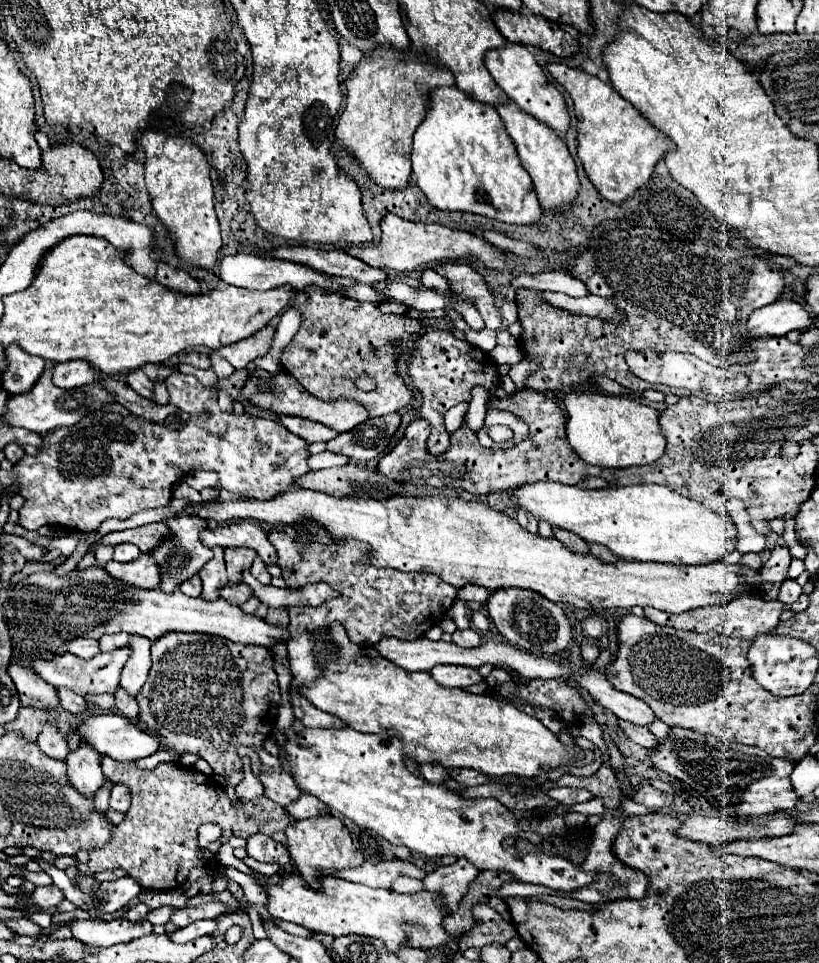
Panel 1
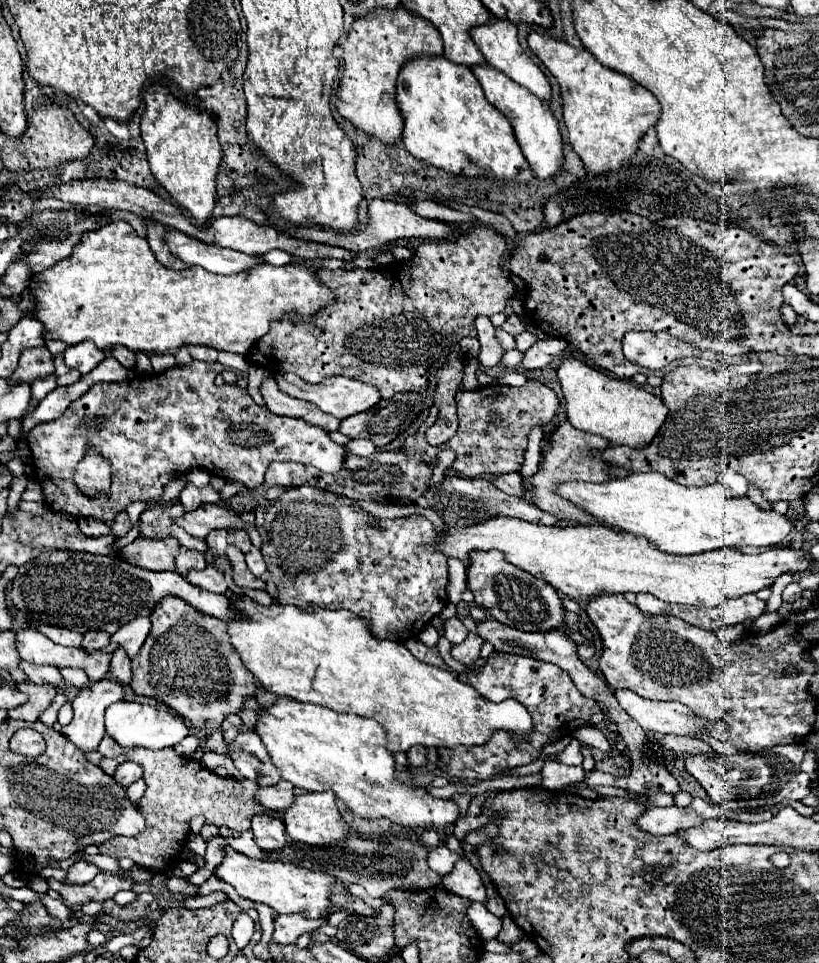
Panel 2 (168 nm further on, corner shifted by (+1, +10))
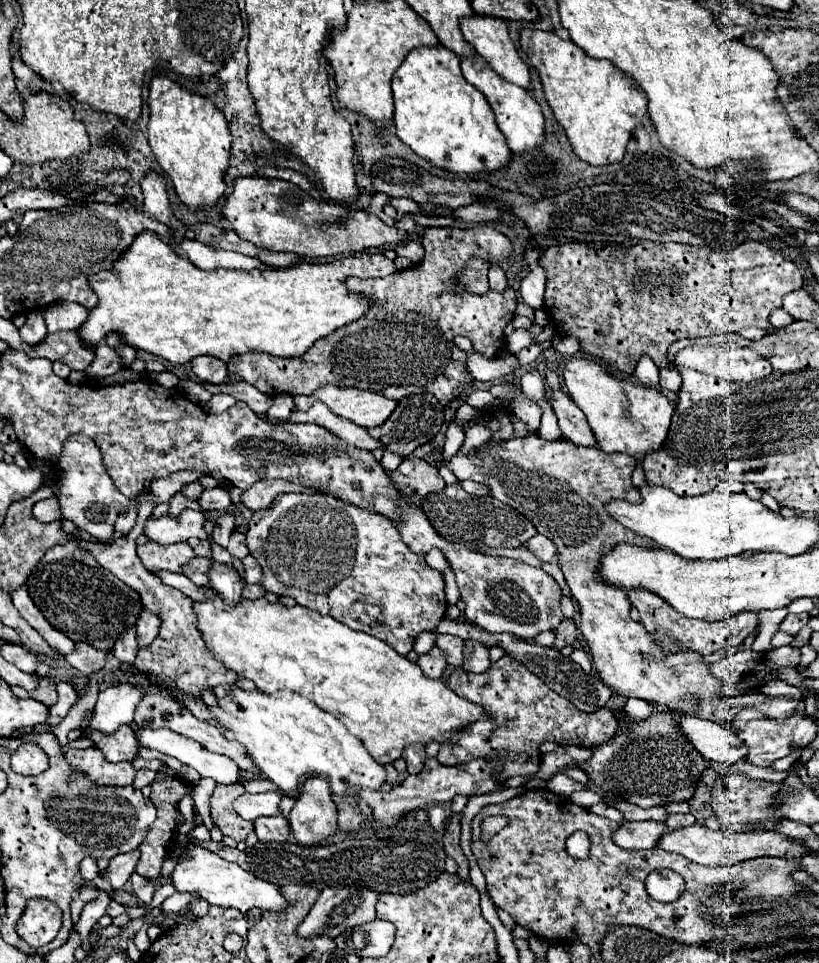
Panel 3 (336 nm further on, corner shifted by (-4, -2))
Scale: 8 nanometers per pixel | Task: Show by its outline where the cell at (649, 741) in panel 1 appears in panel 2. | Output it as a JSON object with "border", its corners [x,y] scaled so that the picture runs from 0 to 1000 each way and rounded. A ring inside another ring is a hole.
{"border":[[[795,762],[795,768],[805,771],[807,775],[812,775],[814,779],[822,779],[829,785],[836,785],[836,783],[871,783],[866,773],[861,773],[856,768],[849,768],[849,766],[839,766],[839,764]]]}

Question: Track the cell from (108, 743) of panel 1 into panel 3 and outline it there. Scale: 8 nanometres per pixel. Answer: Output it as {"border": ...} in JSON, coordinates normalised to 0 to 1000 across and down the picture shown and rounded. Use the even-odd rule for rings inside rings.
{"border":[[[173,756],[171,760],[166,760],[166,766],[173,775],[193,779],[203,785],[212,785],[222,793],[242,800],[247,808],[261,808],[266,814],[295,814],[298,806],[291,800],[288,791],[283,791],[283,787],[274,787],[264,781],[256,781],[242,771],[225,766],[205,756]]]}

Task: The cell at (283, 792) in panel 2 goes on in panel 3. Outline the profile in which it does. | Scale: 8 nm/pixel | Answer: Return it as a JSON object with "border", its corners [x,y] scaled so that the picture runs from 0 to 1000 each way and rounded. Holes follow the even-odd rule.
{"border":[[[320,822],[320,825],[295,825],[286,831],[286,841],[298,852],[313,852],[317,847],[337,847],[342,845],[339,833],[344,825],[342,822]]]}

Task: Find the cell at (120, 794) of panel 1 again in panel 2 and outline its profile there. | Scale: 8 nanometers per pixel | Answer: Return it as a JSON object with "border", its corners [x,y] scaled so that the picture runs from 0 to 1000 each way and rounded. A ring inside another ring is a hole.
{"border":[[[150,791],[150,793],[143,795],[138,808],[140,808],[140,812],[145,812],[155,820],[162,812],[167,812],[172,808],[172,804],[175,804],[175,798],[170,793],[165,793],[165,791]]]}

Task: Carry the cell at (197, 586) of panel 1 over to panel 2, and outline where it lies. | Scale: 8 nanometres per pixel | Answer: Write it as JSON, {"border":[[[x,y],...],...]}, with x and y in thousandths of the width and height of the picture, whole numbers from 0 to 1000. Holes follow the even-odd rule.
{"border":[[[223,571],[216,577],[216,596],[228,598],[228,592],[248,592],[250,586],[250,577],[241,571]]]}

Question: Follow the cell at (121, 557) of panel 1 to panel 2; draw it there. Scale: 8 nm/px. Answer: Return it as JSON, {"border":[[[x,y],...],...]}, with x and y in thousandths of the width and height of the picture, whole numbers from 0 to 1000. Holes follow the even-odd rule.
{"border":[[[148,532],[148,534],[143,534],[143,536],[140,536],[140,544],[136,546],[136,550],[138,550],[140,559],[150,559],[150,557],[155,557],[160,548],[162,548],[162,544],[158,542],[158,538],[155,538],[155,532]]]}

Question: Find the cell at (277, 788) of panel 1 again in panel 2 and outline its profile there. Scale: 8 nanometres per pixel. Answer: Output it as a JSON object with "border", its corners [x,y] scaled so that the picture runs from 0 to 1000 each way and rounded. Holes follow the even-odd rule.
{"border":[[[294,760],[287,768],[277,771],[277,781],[302,810],[316,816],[336,816],[336,812],[343,812],[341,800],[331,795],[331,785],[311,760]]]}

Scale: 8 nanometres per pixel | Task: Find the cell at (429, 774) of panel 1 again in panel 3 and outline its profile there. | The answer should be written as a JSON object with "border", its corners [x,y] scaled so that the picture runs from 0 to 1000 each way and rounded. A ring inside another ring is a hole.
{"border":[[[498,775],[498,779],[493,779],[491,787],[496,789],[498,793],[498,804],[510,804],[518,795],[518,789],[520,789],[520,781],[518,781],[520,775]]]}

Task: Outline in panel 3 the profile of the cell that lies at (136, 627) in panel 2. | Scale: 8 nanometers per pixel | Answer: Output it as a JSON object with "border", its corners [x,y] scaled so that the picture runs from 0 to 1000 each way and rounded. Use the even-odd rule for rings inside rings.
{"border":[[[173,631],[171,636],[171,642],[166,646],[166,654],[168,654],[168,671],[181,671],[190,658],[193,658],[193,652],[195,652],[195,642],[193,638]]]}

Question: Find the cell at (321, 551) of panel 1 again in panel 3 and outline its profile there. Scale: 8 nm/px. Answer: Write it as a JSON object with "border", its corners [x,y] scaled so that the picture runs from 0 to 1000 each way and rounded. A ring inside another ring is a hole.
{"border":[[[344,513],[342,517],[337,517],[337,521],[332,521],[330,528],[308,534],[300,557],[305,575],[320,588],[317,606],[327,615],[335,615],[339,619],[357,619],[364,627],[383,631],[393,638],[403,638],[410,644],[425,648],[430,654],[449,656],[481,671],[488,681],[496,681],[503,675],[503,669],[513,656],[530,654],[542,642],[545,621],[540,596],[527,592],[520,586],[518,577],[501,573],[498,567],[491,563],[488,552],[476,544],[474,538],[464,538],[464,534],[452,534],[398,513]],[[440,619],[449,619],[452,623],[457,623],[457,627],[466,629],[469,642],[464,648],[447,650],[427,640],[427,629]]]}

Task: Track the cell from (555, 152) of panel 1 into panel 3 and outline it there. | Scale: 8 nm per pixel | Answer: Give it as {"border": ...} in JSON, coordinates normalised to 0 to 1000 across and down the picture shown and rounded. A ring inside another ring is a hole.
{"border":[[[586,56],[562,60],[562,71],[564,71],[567,81],[593,100],[598,112],[606,118],[606,129],[615,137],[618,147],[625,158],[645,158],[664,147],[664,120],[662,120],[657,106],[650,102],[650,98],[645,93],[640,93],[630,87],[623,87],[620,83],[608,79]]]}

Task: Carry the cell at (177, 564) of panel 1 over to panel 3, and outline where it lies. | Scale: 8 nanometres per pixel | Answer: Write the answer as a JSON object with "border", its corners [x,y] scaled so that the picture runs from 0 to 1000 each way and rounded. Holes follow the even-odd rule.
{"border":[[[261,505],[252,507],[242,521],[247,530],[276,530],[281,525],[281,513],[274,505]]]}

